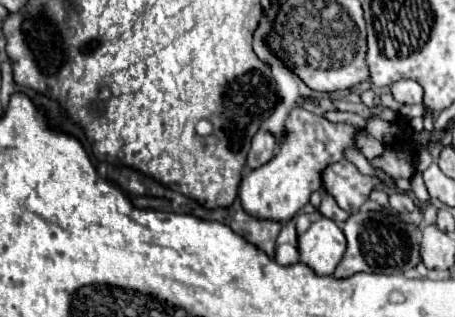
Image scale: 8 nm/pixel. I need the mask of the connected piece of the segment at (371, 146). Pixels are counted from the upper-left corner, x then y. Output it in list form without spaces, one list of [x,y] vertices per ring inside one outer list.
[[[357,130],[357,134],[355,134],[355,146],[359,148],[359,152],[367,160],[373,160],[373,158],[381,156],[381,152],[383,152],[383,144],[379,140],[375,140],[373,136],[369,136],[367,130]]]

